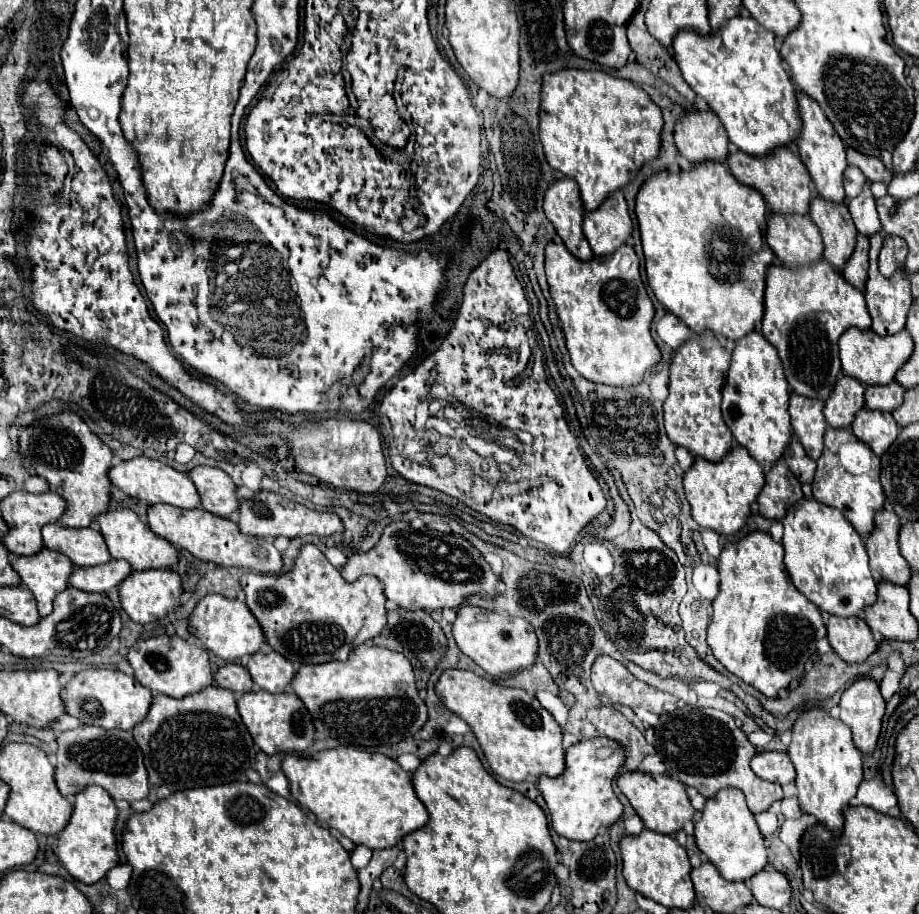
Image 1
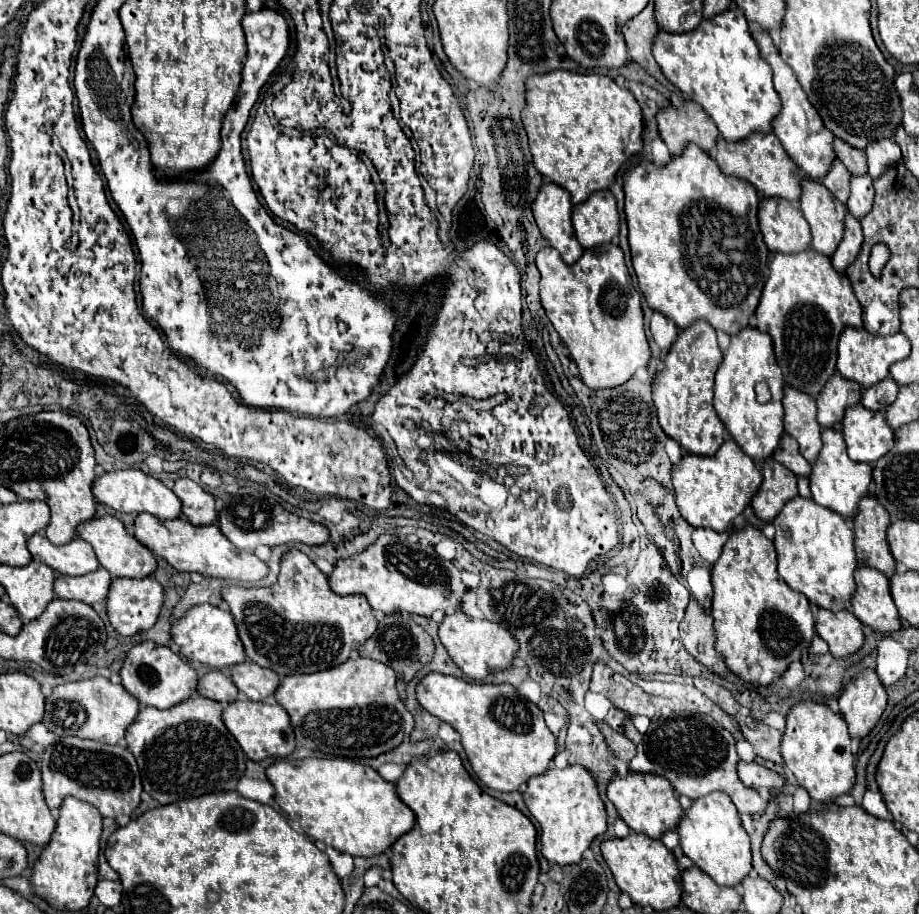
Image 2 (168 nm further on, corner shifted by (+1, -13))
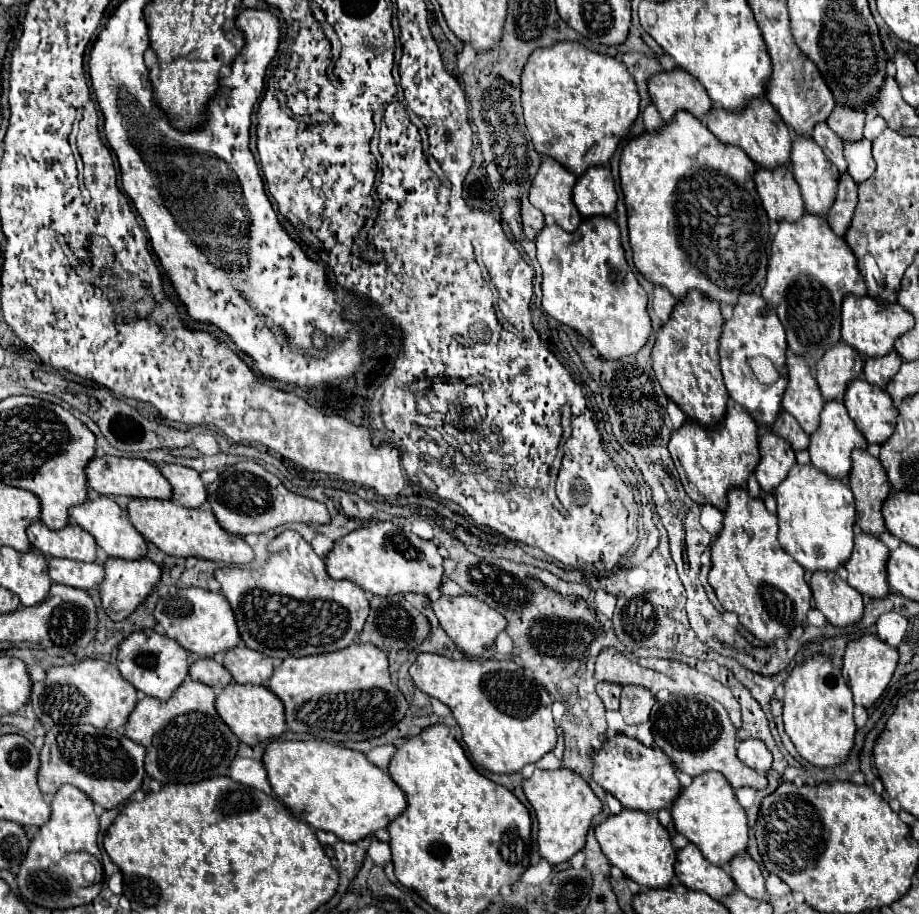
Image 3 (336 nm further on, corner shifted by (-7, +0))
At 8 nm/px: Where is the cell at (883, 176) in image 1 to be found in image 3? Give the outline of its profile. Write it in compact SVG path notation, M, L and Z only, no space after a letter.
M837 106L827 120L827 126L845 142L859 142L863 140L863 126L865 126L867 112L861 110L843 110Z

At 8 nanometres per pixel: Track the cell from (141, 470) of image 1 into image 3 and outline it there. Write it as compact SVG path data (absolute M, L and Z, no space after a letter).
M97 456L91 464L85 468L87 482L93 490L97 490L103 496L129 496L129 498L159 498L159 500L171 500L173 488L161 474L161 470L141 458L119 458L119 456Z

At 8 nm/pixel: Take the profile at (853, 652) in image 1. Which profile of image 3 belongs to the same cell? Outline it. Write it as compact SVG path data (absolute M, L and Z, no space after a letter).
M813 572L809 586L813 590L815 608L825 614L829 624L833 624L837 628L845 628L863 618L863 596L855 588L851 588L837 572Z

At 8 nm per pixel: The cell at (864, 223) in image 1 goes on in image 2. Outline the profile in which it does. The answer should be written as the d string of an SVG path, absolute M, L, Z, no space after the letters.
M853 175L851 177L851 195L847 201L847 209L861 219L873 205L873 179L869 175Z

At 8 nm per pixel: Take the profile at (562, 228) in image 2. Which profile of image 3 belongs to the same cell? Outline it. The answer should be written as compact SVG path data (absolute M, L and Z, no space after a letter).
M547 158L531 184L529 202L545 216L553 216L555 224L559 224L563 230L575 232L581 224L581 214L573 206L575 184L575 174L571 174L553 158Z

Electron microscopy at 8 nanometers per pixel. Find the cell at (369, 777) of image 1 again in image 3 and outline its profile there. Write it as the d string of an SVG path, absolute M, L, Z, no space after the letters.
M273 740L263 756L269 784L289 810L315 830L333 832L339 840L359 842L387 828L407 810L407 796L393 778L371 764L363 752L323 740L283 742Z

